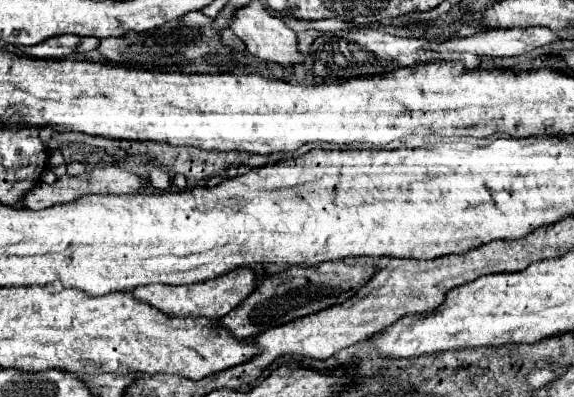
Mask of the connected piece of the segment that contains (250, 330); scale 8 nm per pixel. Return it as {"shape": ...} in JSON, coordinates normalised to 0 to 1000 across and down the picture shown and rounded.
{"shape":[[[594,657],[556,662],[549,673],[503,673],[483,693],[462,698],[458,713],[416,773],[409,773],[382,809],[371,809],[371,824],[395,829],[409,844],[409,854],[427,859],[469,824],[483,824],[517,798],[531,798],[552,788],[556,778],[598,763],[650,693],[653,693],[650,668],[601,668]]]}

